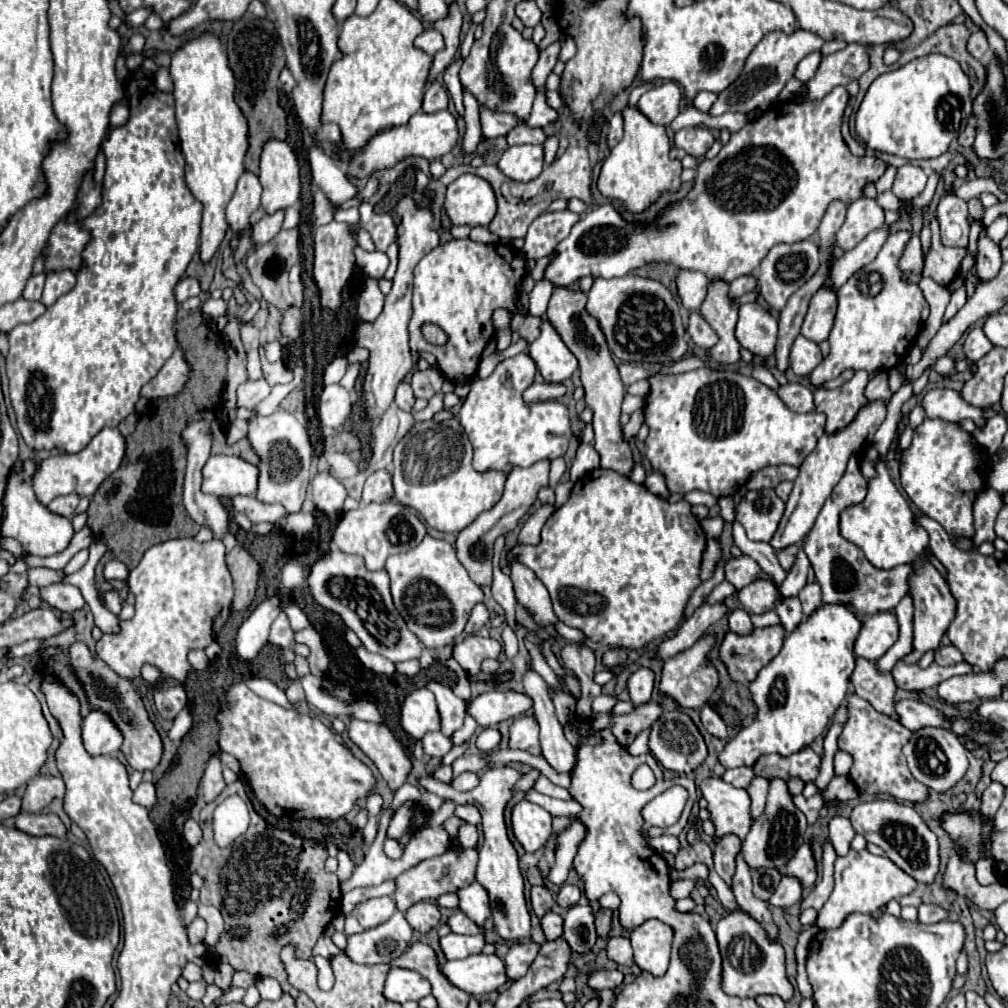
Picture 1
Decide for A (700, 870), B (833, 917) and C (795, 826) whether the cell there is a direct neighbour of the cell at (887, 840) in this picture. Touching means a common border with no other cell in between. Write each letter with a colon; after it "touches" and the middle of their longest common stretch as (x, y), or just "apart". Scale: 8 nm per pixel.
A: apart
B: touches (902, 870)
C: apart

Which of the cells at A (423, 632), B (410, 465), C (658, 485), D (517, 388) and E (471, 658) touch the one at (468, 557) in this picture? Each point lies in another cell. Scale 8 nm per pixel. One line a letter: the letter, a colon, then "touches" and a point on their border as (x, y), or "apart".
A: touches (464, 566)
B: touches (486, 510)
C: apart
D: touches (528, 466)
E: apart

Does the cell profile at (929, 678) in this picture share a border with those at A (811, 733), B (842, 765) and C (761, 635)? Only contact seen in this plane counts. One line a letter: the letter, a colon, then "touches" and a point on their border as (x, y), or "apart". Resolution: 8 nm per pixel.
A: apart
B: apart
C: apart

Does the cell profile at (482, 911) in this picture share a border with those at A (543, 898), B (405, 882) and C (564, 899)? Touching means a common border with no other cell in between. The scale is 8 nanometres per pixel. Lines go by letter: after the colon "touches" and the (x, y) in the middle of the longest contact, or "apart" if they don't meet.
A: apart
B: touches (466, 886)
C: apart

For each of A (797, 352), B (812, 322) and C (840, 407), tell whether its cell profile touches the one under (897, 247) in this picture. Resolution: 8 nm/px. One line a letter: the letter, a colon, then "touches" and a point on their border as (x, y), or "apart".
A: touches (816, 366)
B: touches (834, 315)
C: touches (864, 370)

